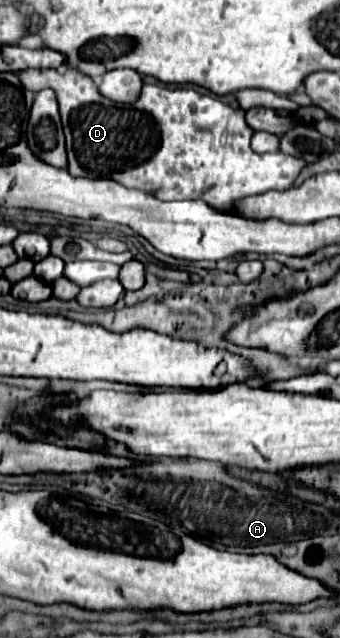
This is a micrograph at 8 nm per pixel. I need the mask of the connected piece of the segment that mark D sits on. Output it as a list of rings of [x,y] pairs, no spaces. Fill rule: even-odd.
[[[64,66],[60,70],[26,70],[20,72],[20,80],[34,92],[42,88],[54,88],[60,104],[62,128],[66,134],[68,172],[72,176],[110,176],[128,188],[142,188],[154,196],[160,196],[160,200],[202,198],[216,208],[234,210],[234,204],[248,196],[256,196],[268,190],[292,188],[294,180],[306,166],[304,160],[282,154],[280,150],[256,154],[250,148],[250,138],[254,132],[244,120],[244,110],[232,108],[192,88],[170,90],[158,84],[144,84],[136,102],[118,104],[104,98],[98,92],[96,82],[72,66]]]

